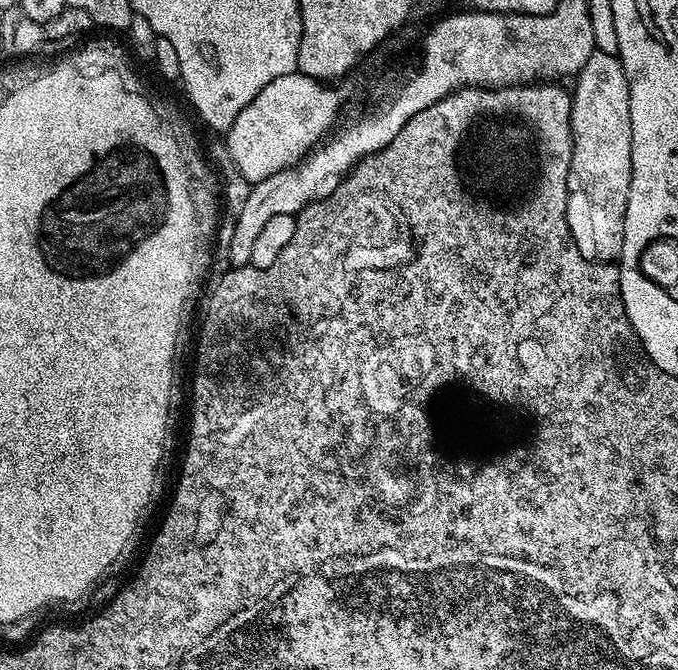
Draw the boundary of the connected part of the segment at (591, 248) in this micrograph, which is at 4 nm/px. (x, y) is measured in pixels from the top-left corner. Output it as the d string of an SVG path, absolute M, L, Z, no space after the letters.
M598 51L590 54L574 84L576 89L570 92L572 113L567 124L572 134L572 157L566 218L582 258L595 264L610 264L620 258L626 202L630 198L630 90L619 56Z

